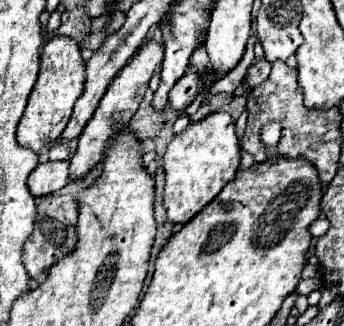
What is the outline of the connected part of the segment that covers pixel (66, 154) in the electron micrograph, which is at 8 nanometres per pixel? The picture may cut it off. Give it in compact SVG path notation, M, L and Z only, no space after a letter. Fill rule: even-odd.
M76 140L70 144L56 144L50 148L50 160L70 160L76 154Z

